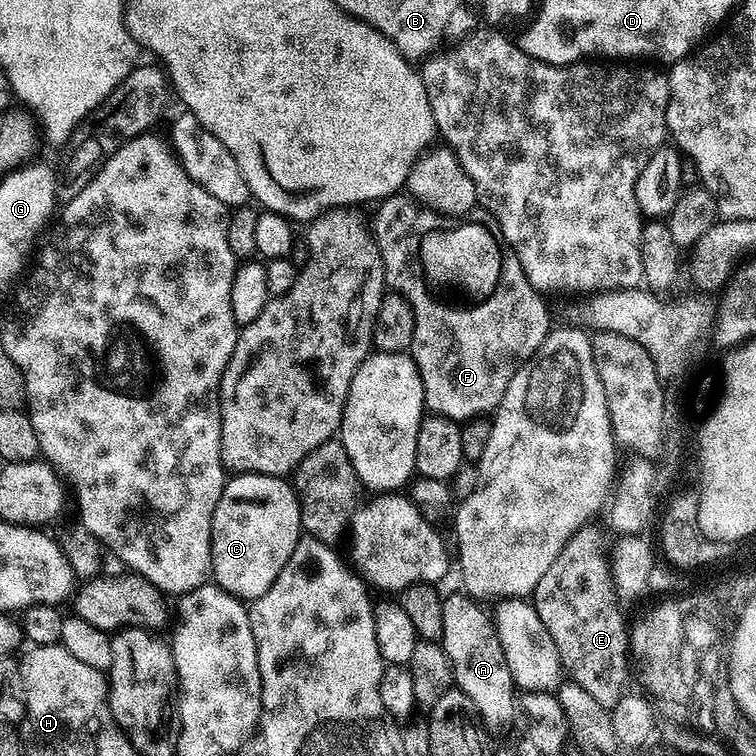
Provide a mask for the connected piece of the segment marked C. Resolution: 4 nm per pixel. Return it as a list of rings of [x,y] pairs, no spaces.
[[[257,472],[233,475],[225,483],[218,506],[214,506],[211,579],[239,600],[256,600],[274,586],[274,578],[290,562],[301,535],[300,499],[285,477]]]

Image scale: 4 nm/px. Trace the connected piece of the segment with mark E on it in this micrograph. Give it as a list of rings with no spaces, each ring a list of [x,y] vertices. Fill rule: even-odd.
[[[591,527],[580,528],[566,542],[564,549],[558,554],[554,566],[542,574],[538,586],[534,586],[530,602],[536,607],[538,618],[542,618],[542,626],[550,630],[550,638],[554,638],[554,646],[558,646],[558,658],[561,669],[582,690],[587,690],[604,708],[611,710],[625,695],[630,684],[630,651],[629,625],[624,625],[624,616],[620,613],[618,593],[612,583],[612,571],[607,557],[602,554],[600,540],[591,532]]]

